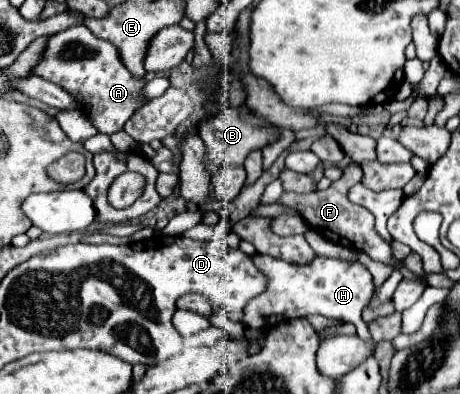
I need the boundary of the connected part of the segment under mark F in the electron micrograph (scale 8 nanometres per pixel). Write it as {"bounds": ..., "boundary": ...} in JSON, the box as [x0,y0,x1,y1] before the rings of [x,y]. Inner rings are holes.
{"bounds":[278,163,400,267],"boundary":[[[352,163],[344,169],[344,175],[338,181],[334,181],[326,191],[312,191],[312,193],[304,193],[304,195],[284,191],[282,197],[278,199],[278,203],[282,203],[288,209],[300,213],[304,217],[304,221],[312,229],[316,229],[320,235],[324,235],[326,239],[340,243],[344,247],[356,249],[356,251],[366,251],[374,261],[380,261],[380,263],[386,263],[386,265],[392,265],[392,267],[400,267],[400,263],[392,259],[390,245],[376,233],[374,215],[370,215],[368,209],[348,201],[348,187],[358,183],[358,179],[362,179],[362,169],[360,169],[360,165]]]}

